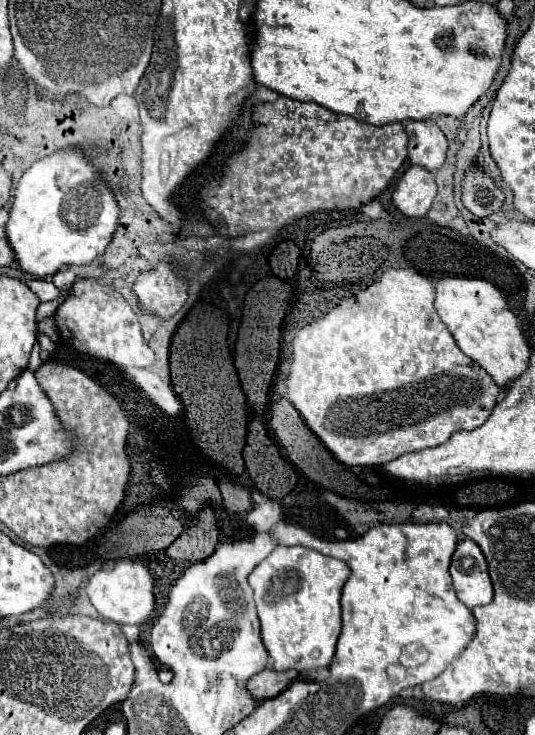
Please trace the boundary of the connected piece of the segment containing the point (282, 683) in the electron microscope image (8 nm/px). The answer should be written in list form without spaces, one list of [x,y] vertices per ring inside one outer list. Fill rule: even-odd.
[[[266,668],[264,672],[258,672],[254,678],[248,680],[246,688],[250,692],[250,696],[254,696],[254,700],[262,702],[268,698],[274,698],[282,692],[282,688],[286,688],[292,680],[298,678],[298,672],[274,672],[270,668]]]

